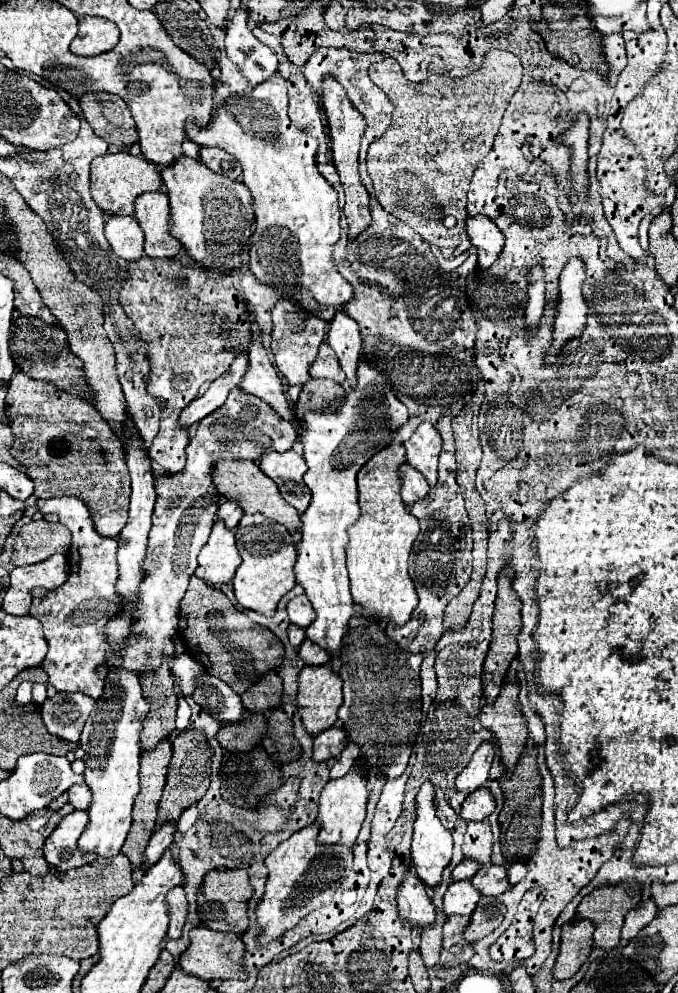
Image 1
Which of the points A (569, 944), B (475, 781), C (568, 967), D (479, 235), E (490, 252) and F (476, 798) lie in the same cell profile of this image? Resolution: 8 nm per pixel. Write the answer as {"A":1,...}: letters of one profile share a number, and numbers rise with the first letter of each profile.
{"A":1,"B":2,"C":1,"D":3,"E":3,"F":4}

